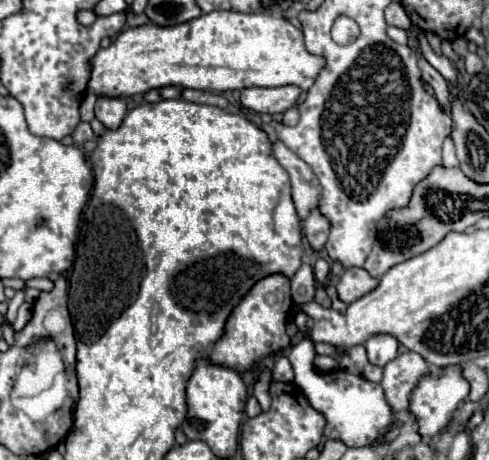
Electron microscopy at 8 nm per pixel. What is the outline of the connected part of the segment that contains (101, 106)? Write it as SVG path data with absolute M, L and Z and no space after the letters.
M99 97L95 105L95 117L107 127L117 129L127 113L127 103L123 97Z

